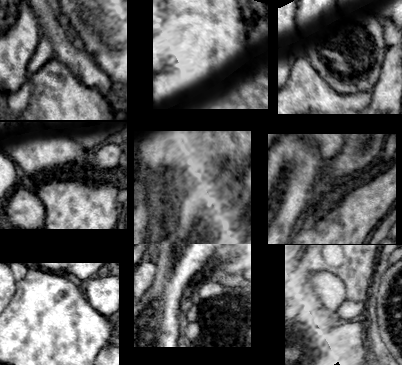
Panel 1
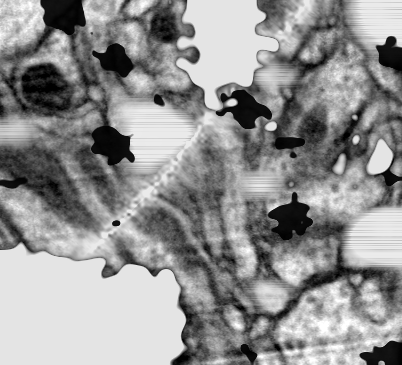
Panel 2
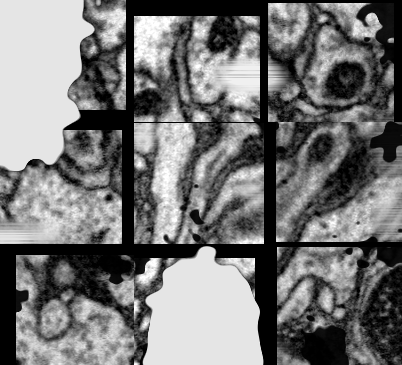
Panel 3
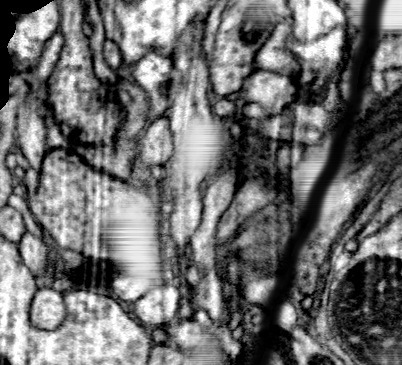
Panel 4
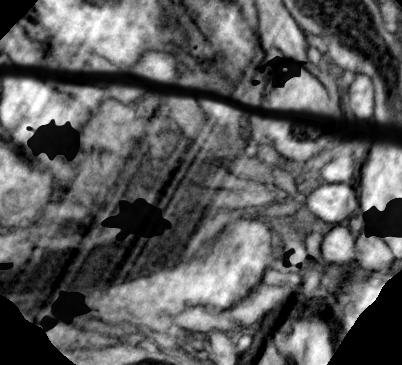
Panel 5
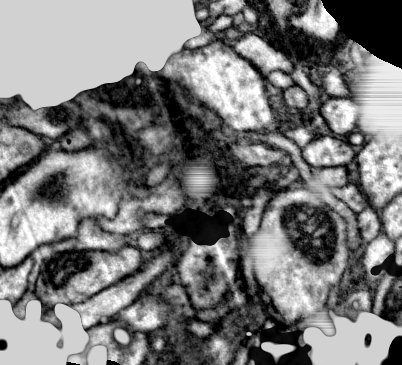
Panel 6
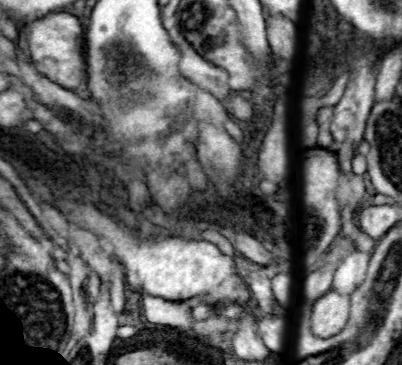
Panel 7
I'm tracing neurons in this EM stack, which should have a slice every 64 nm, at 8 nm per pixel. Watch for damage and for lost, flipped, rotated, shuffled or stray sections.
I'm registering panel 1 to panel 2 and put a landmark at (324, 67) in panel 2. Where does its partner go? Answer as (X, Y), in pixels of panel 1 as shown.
(80, 88)

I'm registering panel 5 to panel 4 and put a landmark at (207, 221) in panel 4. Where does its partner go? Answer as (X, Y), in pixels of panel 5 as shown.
(235, 183)

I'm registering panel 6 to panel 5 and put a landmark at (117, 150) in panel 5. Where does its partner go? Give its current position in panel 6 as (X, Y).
(110, 189)

